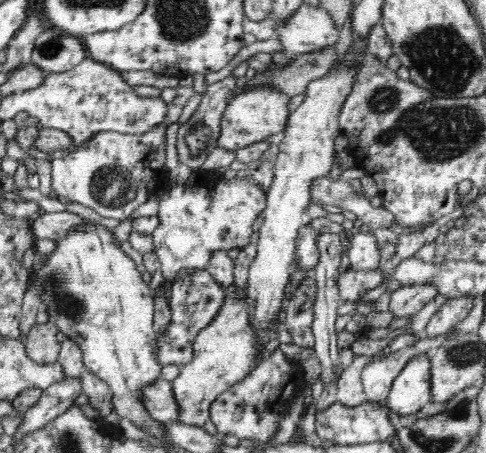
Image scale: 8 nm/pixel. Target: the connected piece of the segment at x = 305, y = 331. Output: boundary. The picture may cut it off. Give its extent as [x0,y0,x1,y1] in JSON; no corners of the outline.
[282,278,316,348]

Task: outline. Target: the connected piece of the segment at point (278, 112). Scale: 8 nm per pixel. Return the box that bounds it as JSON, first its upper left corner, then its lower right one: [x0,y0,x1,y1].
[218,85,289,152]

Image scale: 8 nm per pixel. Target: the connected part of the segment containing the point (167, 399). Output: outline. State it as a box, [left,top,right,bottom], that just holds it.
[141,378,179,423]

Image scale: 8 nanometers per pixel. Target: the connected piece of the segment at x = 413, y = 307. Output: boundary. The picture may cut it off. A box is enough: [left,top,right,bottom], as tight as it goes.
[389,284,438,318]

